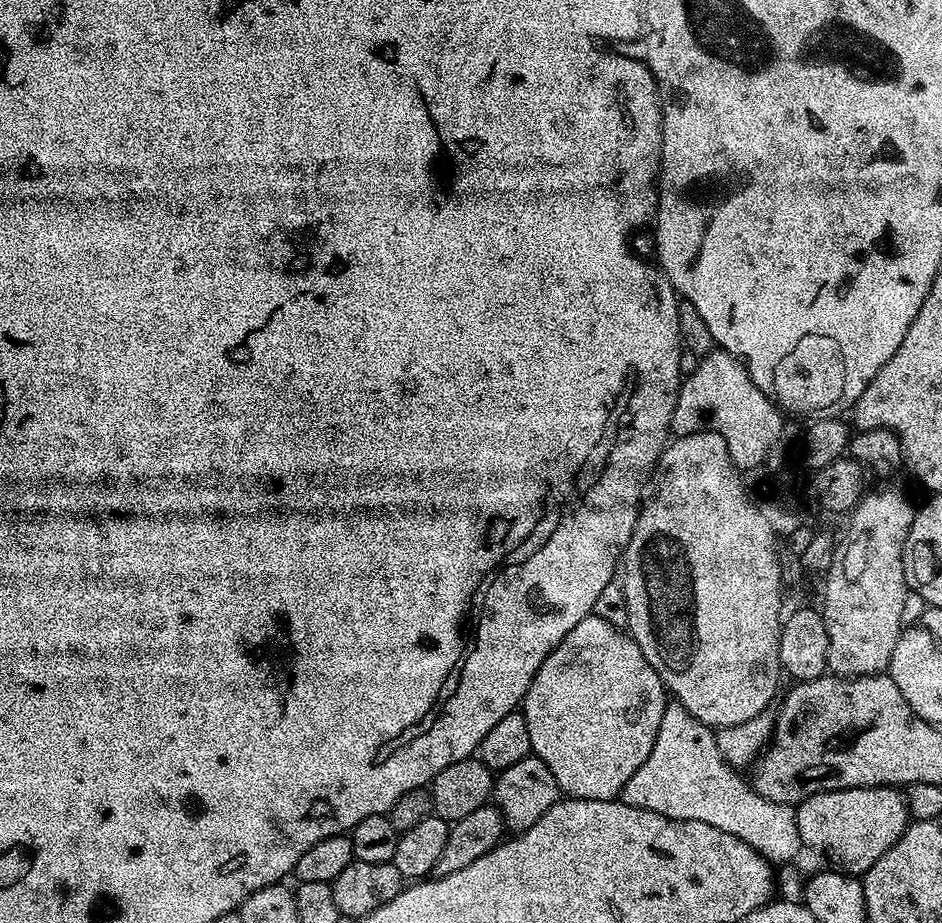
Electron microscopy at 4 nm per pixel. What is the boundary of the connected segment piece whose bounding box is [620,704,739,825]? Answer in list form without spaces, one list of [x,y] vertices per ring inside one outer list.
[[[665,705],[663,716],[678,714],[684,714],[684,724],[680,726],[664,726],[664,719],[660,721],[649,757],[630,776],[620,799],[626,805],[648,809],[671,820],[700,821],[708,825],[708,816],[712,816],[720,804],[724,804],[720,812],[728,812],[728,800],[736,800],[732,776],[739,771],[722,757],[713,729],[698,722],[685,707]]]

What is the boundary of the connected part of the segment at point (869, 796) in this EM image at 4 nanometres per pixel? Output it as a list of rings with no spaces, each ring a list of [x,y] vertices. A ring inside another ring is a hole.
[[[896,786],[816,792],[794,809],[803,847],[829,856],[837,869],[849,874],[868,872],[870,866],[902,838],[910,823],[905,793]]]

